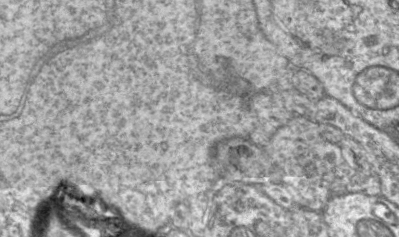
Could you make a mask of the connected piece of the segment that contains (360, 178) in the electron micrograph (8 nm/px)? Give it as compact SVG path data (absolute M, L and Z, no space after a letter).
M294 116L276 131L263 150L282 171L281 183L288 188L296 204L302 208L322 212L331 198L364 191L364 180L367 176L355 171L344 159L340 146L325 140L320 133L320 124L308 117Z

